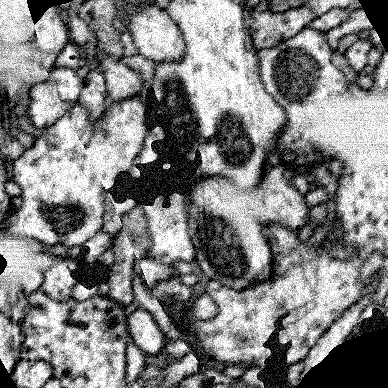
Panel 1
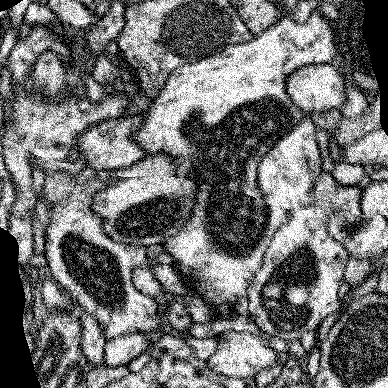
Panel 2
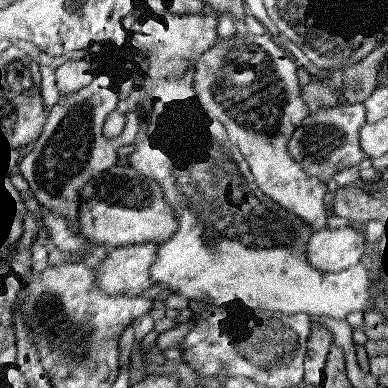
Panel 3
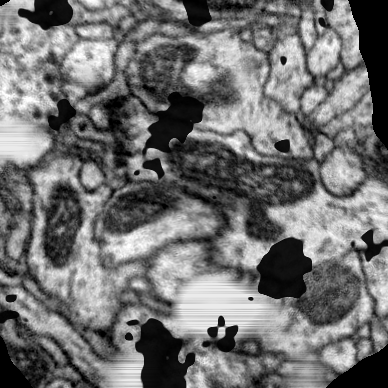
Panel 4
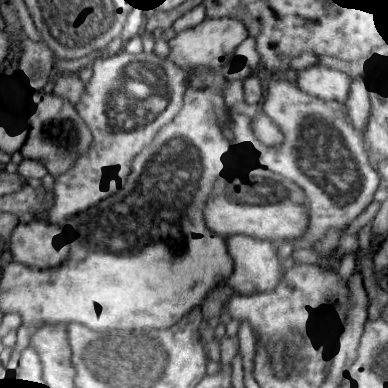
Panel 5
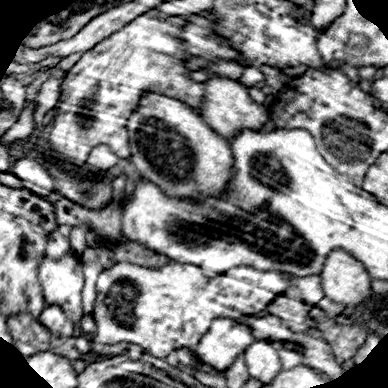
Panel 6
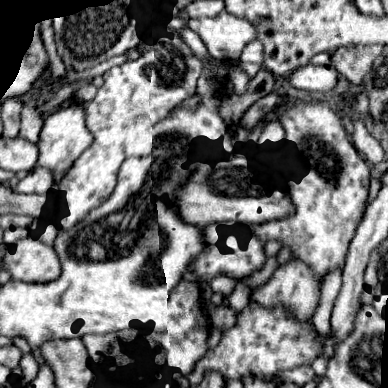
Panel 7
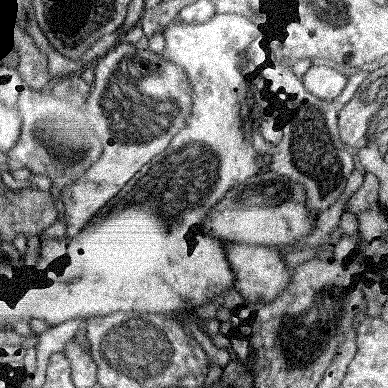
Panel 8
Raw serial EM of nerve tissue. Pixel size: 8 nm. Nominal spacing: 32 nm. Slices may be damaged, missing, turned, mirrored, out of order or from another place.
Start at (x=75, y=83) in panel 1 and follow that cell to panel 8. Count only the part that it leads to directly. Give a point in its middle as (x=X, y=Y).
(x=5, y=127)

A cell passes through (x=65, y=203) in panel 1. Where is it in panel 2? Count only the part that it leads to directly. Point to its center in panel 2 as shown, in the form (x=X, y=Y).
(x=296, y=287)

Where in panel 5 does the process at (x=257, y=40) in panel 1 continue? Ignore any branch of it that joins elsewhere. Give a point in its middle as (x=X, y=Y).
(x=49, y=341)

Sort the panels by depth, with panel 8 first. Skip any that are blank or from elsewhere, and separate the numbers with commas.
8, 3, 5, 2, 4, 7, 6, 1

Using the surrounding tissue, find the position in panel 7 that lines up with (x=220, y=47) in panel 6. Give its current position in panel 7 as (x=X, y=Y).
(x=278, y=291)

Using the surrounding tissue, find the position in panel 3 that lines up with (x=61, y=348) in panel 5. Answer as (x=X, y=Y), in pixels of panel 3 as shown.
(x=312, y=340)

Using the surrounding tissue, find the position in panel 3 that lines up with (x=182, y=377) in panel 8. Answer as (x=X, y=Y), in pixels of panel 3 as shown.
(x=220, y=363)

